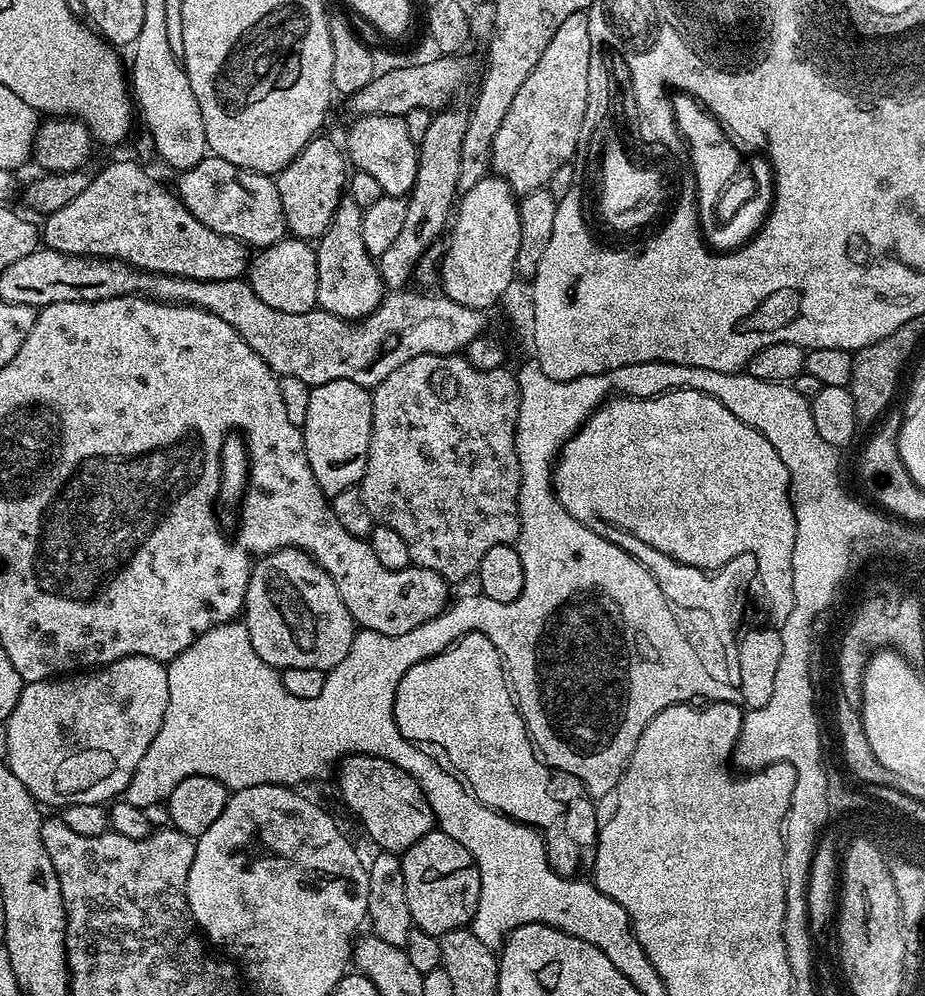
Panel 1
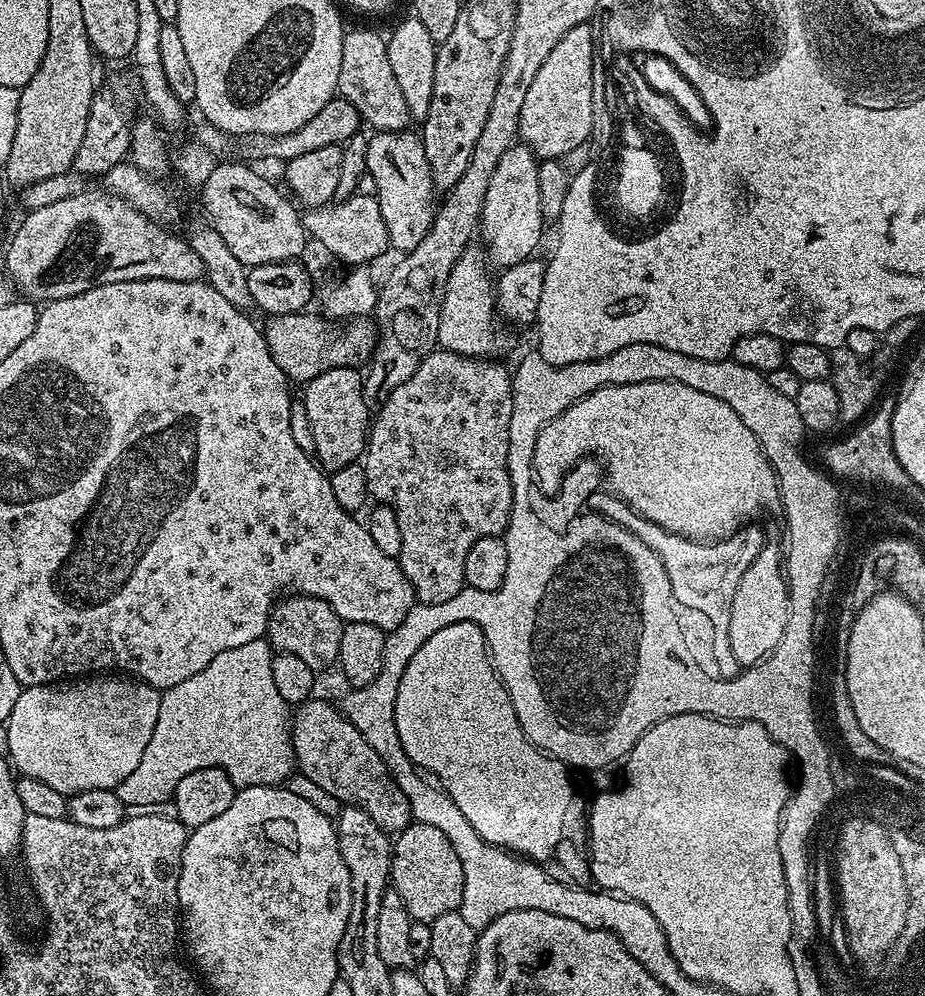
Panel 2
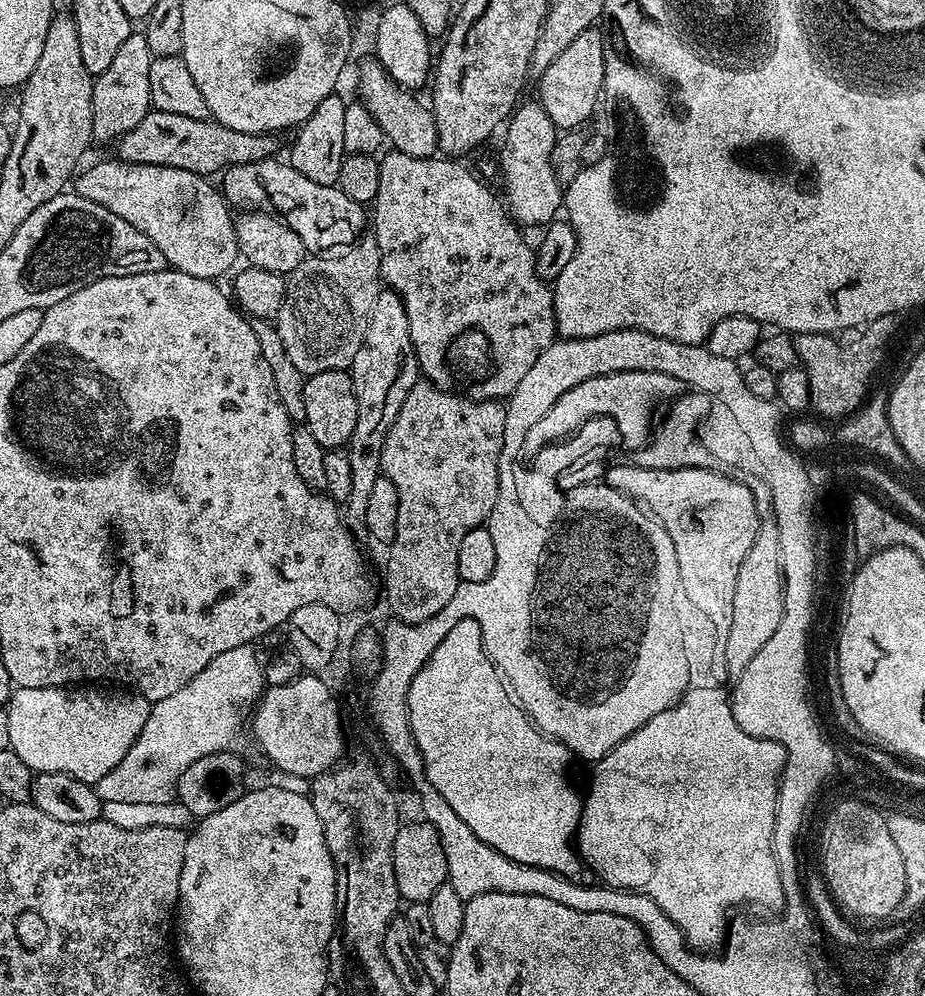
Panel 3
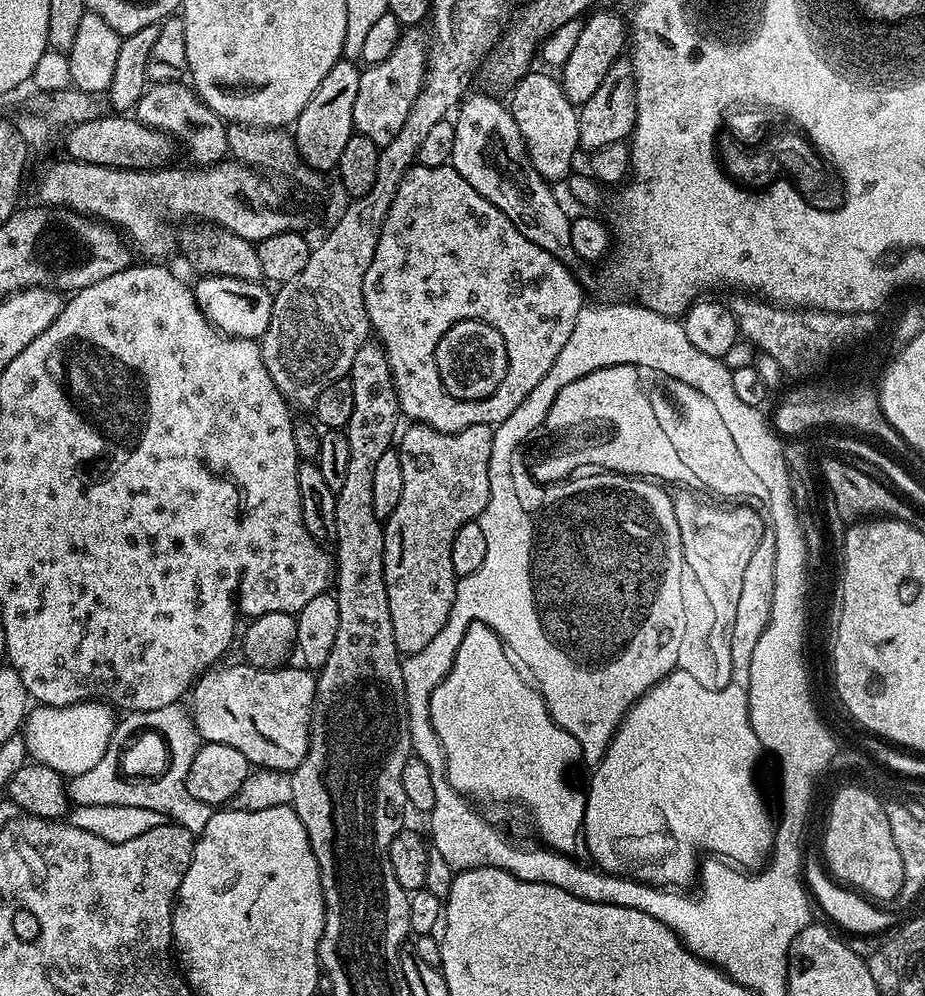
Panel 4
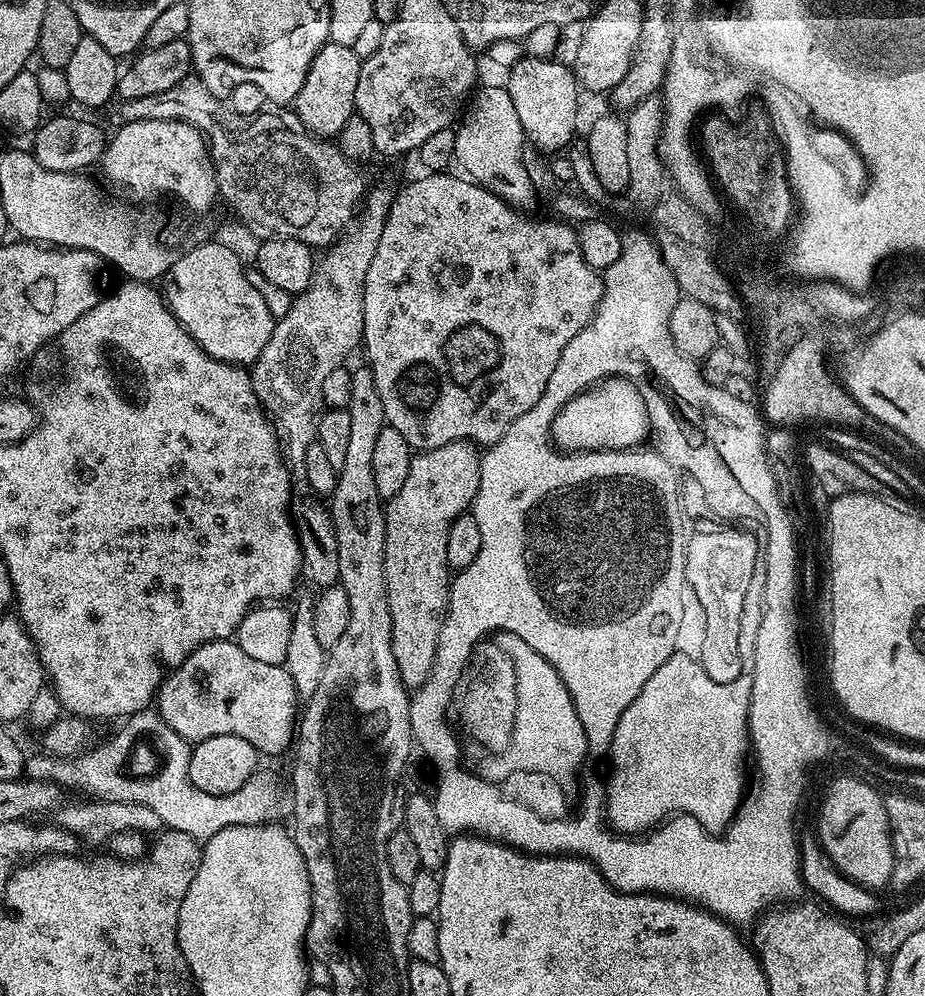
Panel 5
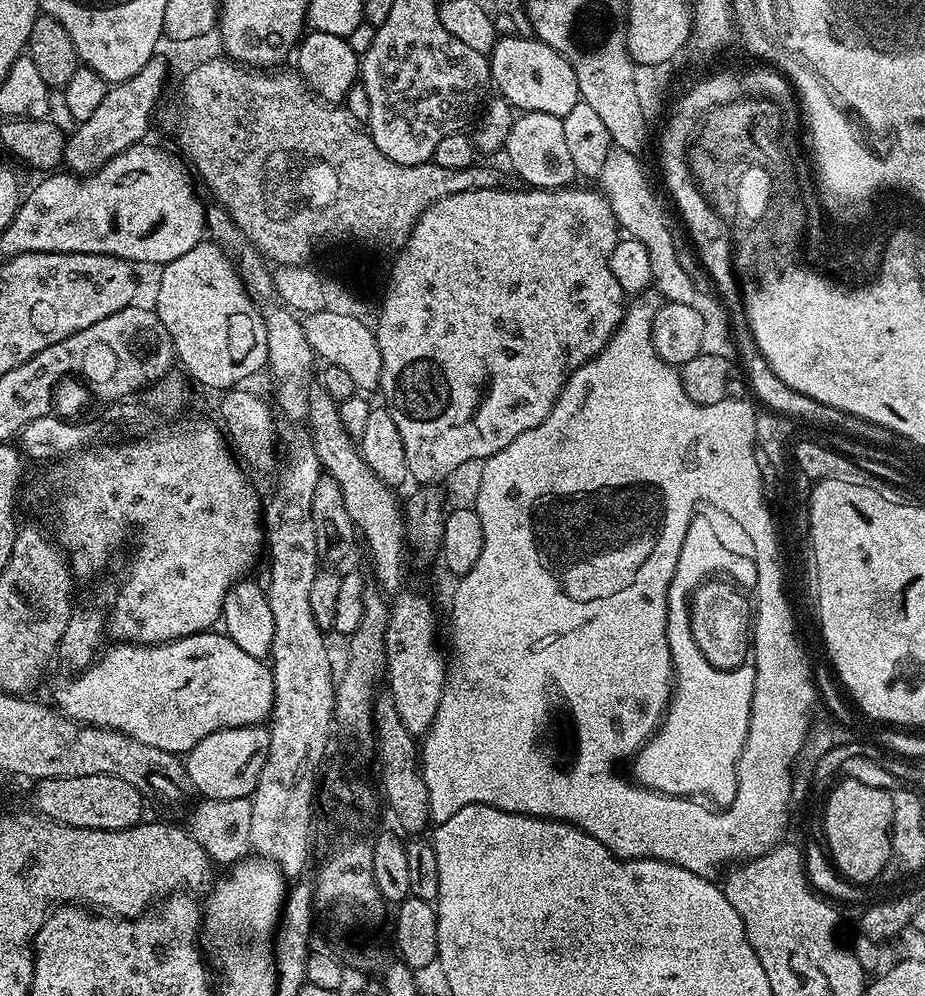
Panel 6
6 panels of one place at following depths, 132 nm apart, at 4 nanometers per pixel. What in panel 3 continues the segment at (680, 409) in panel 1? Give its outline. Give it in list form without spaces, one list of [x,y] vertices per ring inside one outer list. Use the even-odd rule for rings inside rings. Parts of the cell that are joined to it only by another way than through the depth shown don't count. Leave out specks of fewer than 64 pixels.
[[[615,372],[598,378],[586,378],[586,382],[578,382],[571,390],[566,390],[530,430],[526,430],[526,438],[522,442],[522,448],[528,451],[529,457],[537,456],[548,444],[555,444],[558,440],[564,440],[573,432],[595,416],[609,416],[618,422],[618,430],[622,434],[624,444],[636,444],[643,446],[650,439],[650,429],[653,427],[652,415],[656,407],[663,400],[672,402],[676,395],[684,394],[686,385],[678,378],[661,372]]]

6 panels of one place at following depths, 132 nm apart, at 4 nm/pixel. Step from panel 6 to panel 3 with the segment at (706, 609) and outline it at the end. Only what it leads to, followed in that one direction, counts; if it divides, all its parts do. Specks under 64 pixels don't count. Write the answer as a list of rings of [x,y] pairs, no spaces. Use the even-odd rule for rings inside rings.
[[[635,462],[615,464],[605,471],[603,483],[616,488],[623,496],[632,497],[659,520],[670,534],[670,542],[674,542],[674,554],[678,554],[680,588],[688,588],[688,596],[692,596],[692,600],[696,600],[696,604],[716,620],[719,632],[730,632],[738,572],[759,528],[758,510],[755,509],[755,496],[751,489],[740,480],[714,469],[650,469]]]

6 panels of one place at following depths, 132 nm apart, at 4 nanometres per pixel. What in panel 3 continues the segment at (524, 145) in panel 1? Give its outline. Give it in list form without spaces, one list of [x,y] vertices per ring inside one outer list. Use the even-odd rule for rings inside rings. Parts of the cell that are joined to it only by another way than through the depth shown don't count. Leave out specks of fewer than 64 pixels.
[[[593,26],[582,30],[550,66],[538,78],[540,96],[538,102],[550,114],[550,122],[558,130],[576,130],[592,116],[592,111],[597,111],[604,91],[604,71],[606,70],[606,47],[604,36],[599,32],[599,27]]]

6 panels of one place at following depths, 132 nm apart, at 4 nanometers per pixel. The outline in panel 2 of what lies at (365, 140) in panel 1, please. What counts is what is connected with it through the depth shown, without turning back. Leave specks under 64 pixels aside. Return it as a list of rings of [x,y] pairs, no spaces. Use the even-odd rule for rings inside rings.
[[[412,130],[377,131],[368,141],[366,172],[374,178],[375,197],[380,202],[382,222],[386,222],[389,245],[400,254],[414,250],[430,230],[438,211],[437,205],[432,205],[434,189],[430,166],[424,157],[423,139]]]

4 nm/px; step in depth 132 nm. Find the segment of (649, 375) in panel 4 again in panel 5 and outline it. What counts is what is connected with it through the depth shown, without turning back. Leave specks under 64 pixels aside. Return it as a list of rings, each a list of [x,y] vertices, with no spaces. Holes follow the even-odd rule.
[[[609,377],[587,392],[580,392],[566,406],[560,408],[550,433],[553,443],[563,451],[616,451],[641,447],[653,435],[660,437],[660,428],[652,424],[649,399],[633,385],[629,377]]]

